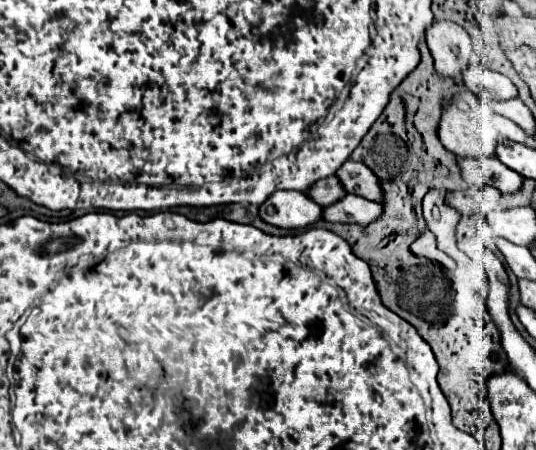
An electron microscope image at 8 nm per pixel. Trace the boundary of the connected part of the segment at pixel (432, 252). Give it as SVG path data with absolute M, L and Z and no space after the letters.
M424 232L414 244L412 244L412 252L418 254L418 256L424 256L424 258L430 258L430 260L446 260L448 256L444 252L438 250L436 246L436 238L432 236L432 232Z

